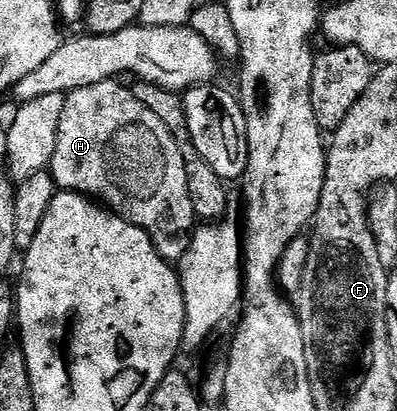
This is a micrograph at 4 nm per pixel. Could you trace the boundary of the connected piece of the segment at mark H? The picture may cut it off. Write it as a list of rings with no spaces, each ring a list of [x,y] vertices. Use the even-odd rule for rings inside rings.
[[[118,79],[81,86],[66,93],[49,171],[62,191],[78,192],[145,230],[161,258],[177,262],[187,252],[197,227],[197,217],[189,200],[185,158],[181,158],[181,150],[177,150],[177,142],[173,142],[173,134],[169,134],[165,122],[142,102],[137,102],[134,91]]]

